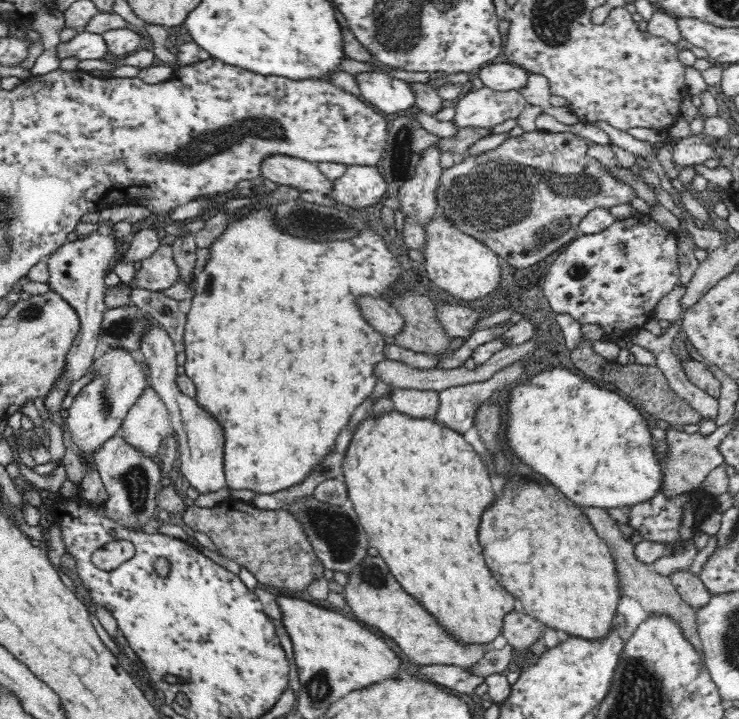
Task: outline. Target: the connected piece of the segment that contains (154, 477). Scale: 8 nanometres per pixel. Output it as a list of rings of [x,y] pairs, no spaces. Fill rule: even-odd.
[[[120,432],[94,450],[92,459],[108,495],[104,502],[105,511],[112,520],[130,528],[144,528],[154,516],[158,494],[156,488],[162,486],[165,480],[161,475],[162,466],[153,457],[128,444]]]

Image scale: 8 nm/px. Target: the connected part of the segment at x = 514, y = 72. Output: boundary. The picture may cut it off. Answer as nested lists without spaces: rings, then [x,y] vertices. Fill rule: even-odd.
[[[510,62],[488,63],[482,68],[478,76],[483,86],[492,90],[519,90],[526,86],[529,72]]]

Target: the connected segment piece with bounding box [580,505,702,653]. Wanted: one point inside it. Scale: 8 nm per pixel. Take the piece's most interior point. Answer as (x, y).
(656, 593)

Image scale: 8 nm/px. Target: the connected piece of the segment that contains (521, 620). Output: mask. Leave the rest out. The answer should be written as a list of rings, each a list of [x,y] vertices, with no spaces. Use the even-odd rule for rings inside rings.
[[[519,607],[504,617],[501,633],[506,638],[507,644],[518,652],[522,660],[518,665],[520,673],[538,660],[539,657],[535,657],[530,647],[538,641],[543,642],[545,627],[539,620],[528,616]]]

